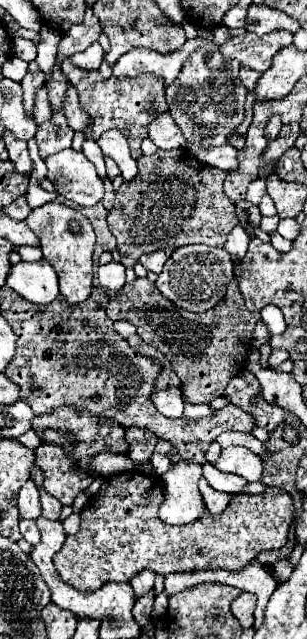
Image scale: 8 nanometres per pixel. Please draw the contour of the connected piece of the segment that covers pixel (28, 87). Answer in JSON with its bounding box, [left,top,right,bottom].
[21,60,45,118]

